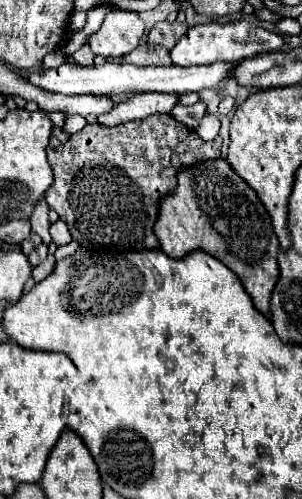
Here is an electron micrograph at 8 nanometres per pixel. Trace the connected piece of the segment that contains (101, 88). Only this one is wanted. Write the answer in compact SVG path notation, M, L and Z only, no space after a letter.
M66 63L56 69L38 69L26 75L26 79L46 91L62 93L62 95L80 95L80 93L92 93L92 95L122 95L126 91L146 93L146 91L158 91L158 93L190 93L200 91L206 87L216 87L222 81L228 79L230 71L236 63L212 63L212 65L200 65L200 67L136 67L136 65L118 65L118 63L104 63L100 67L80 67L76 63Z

